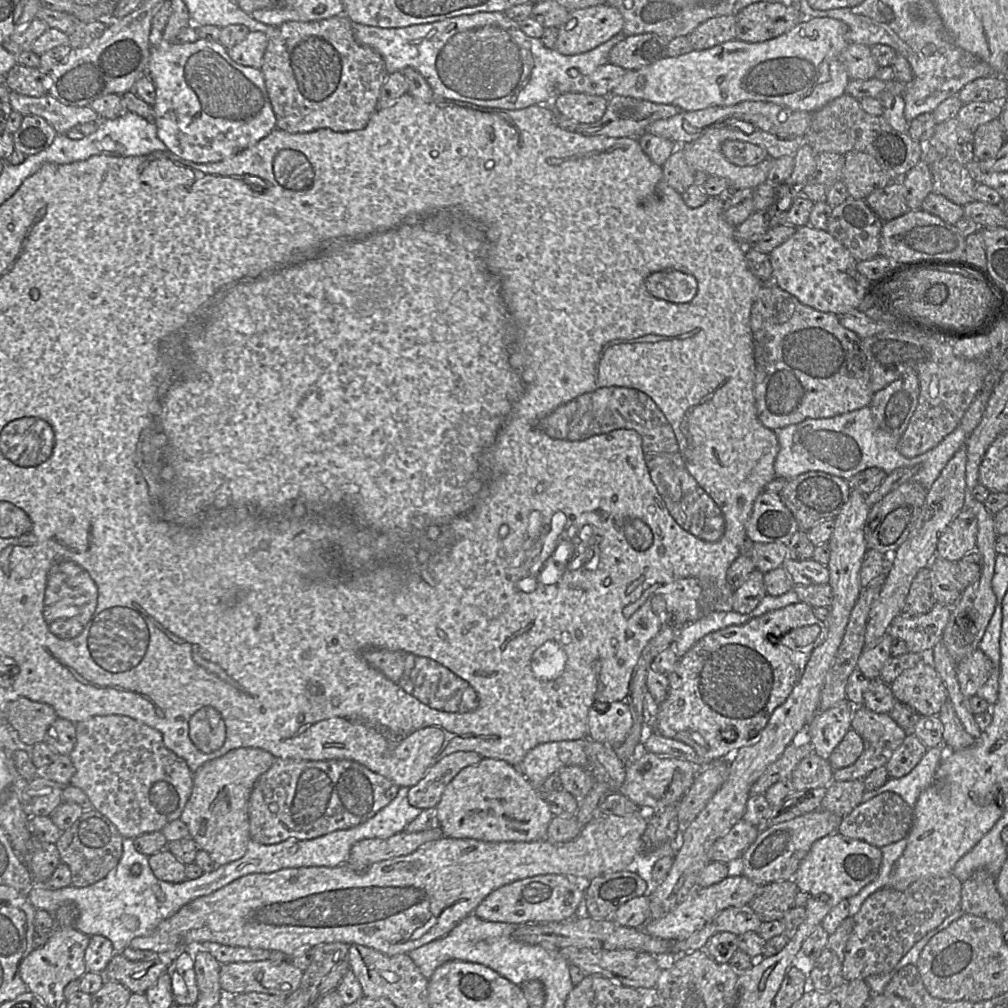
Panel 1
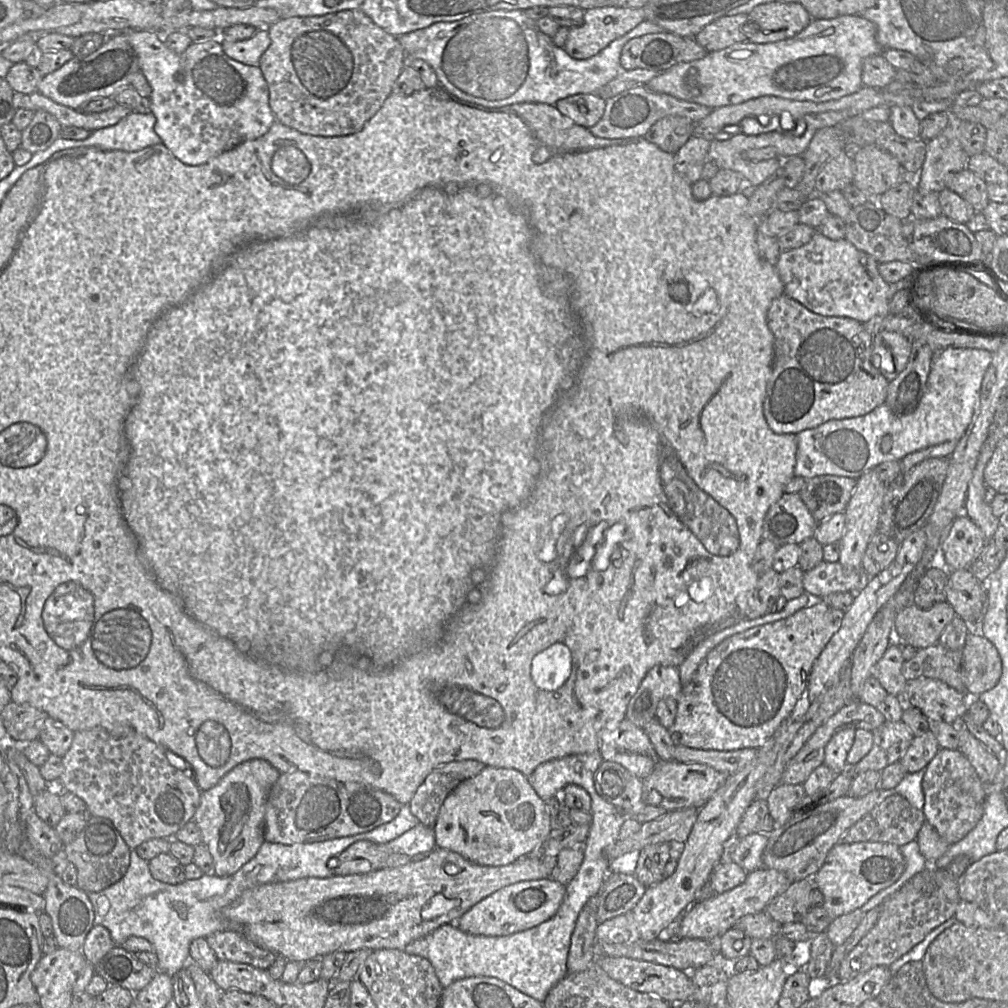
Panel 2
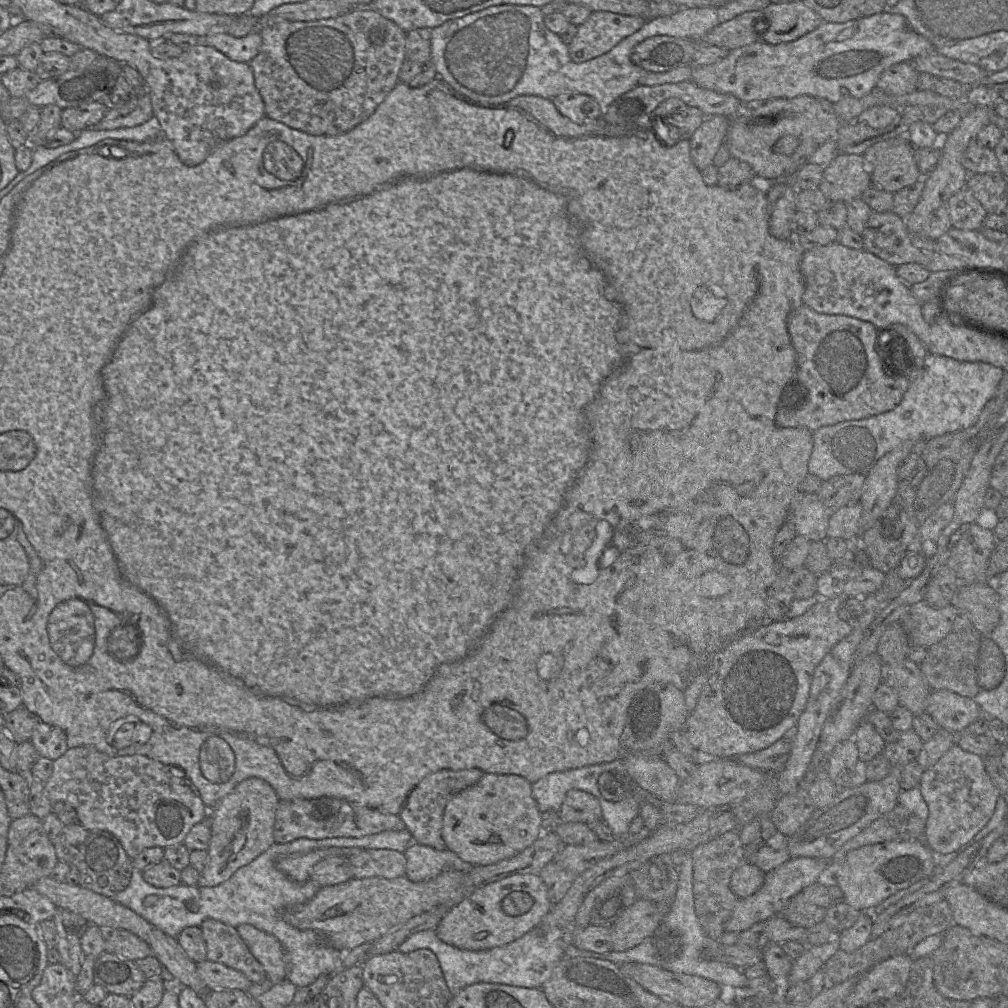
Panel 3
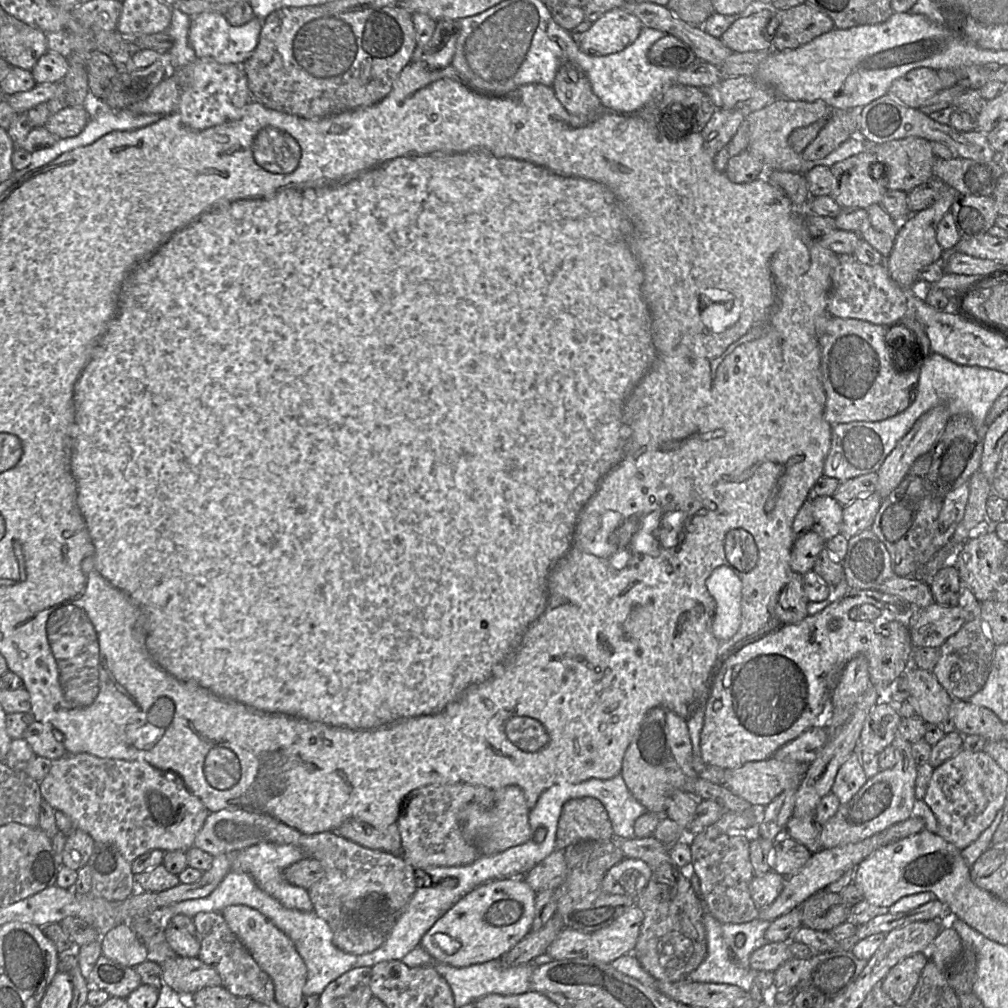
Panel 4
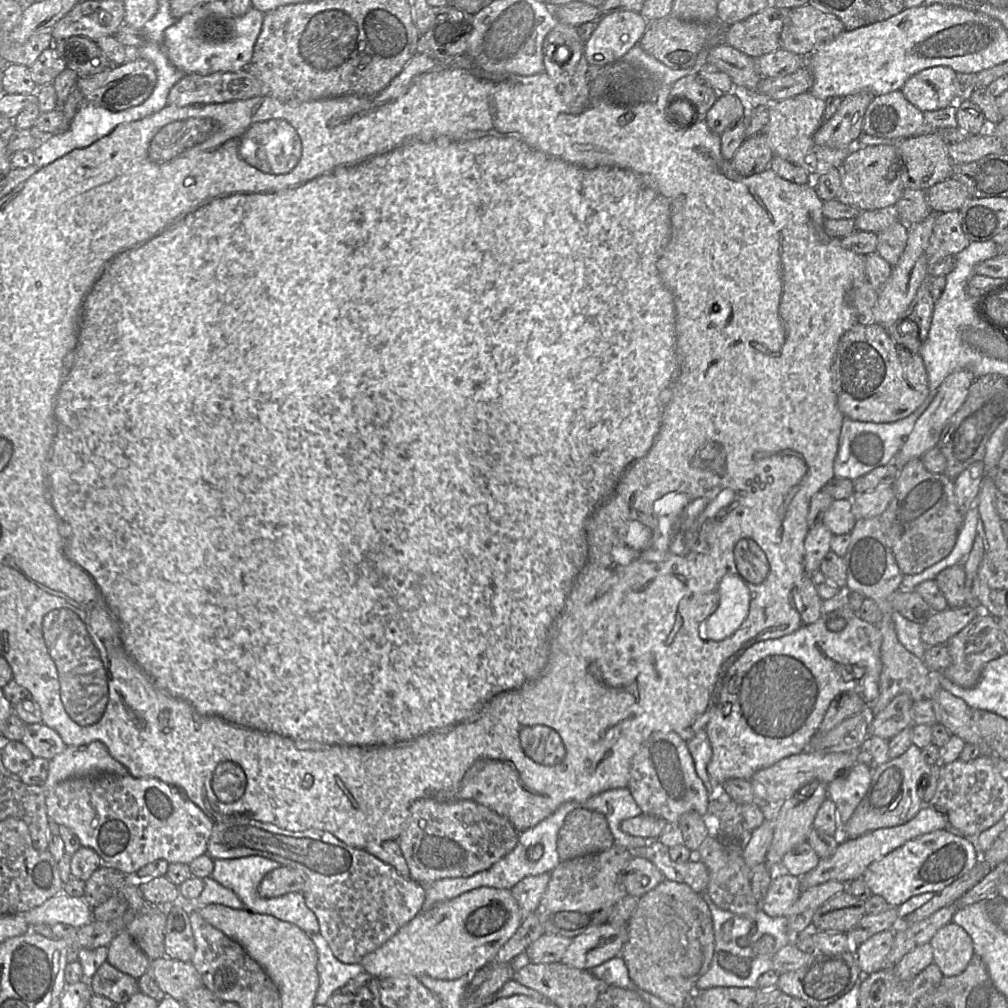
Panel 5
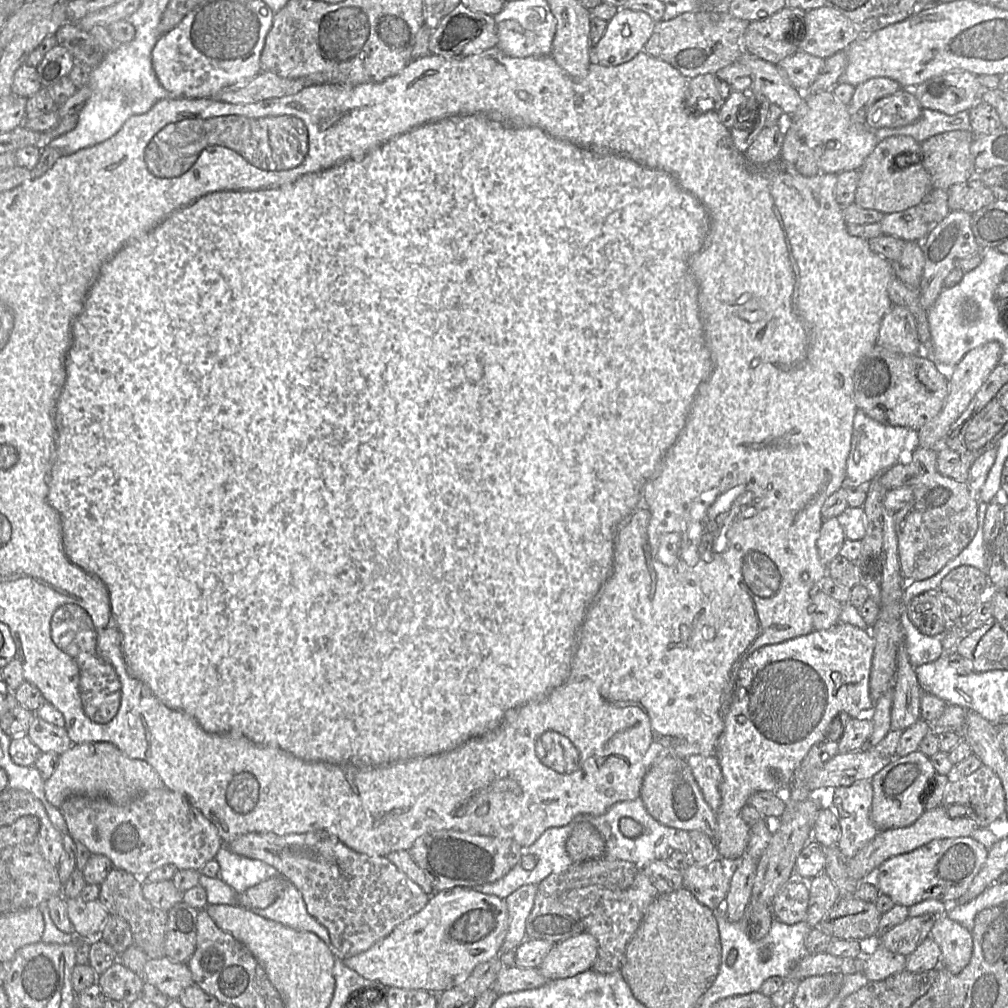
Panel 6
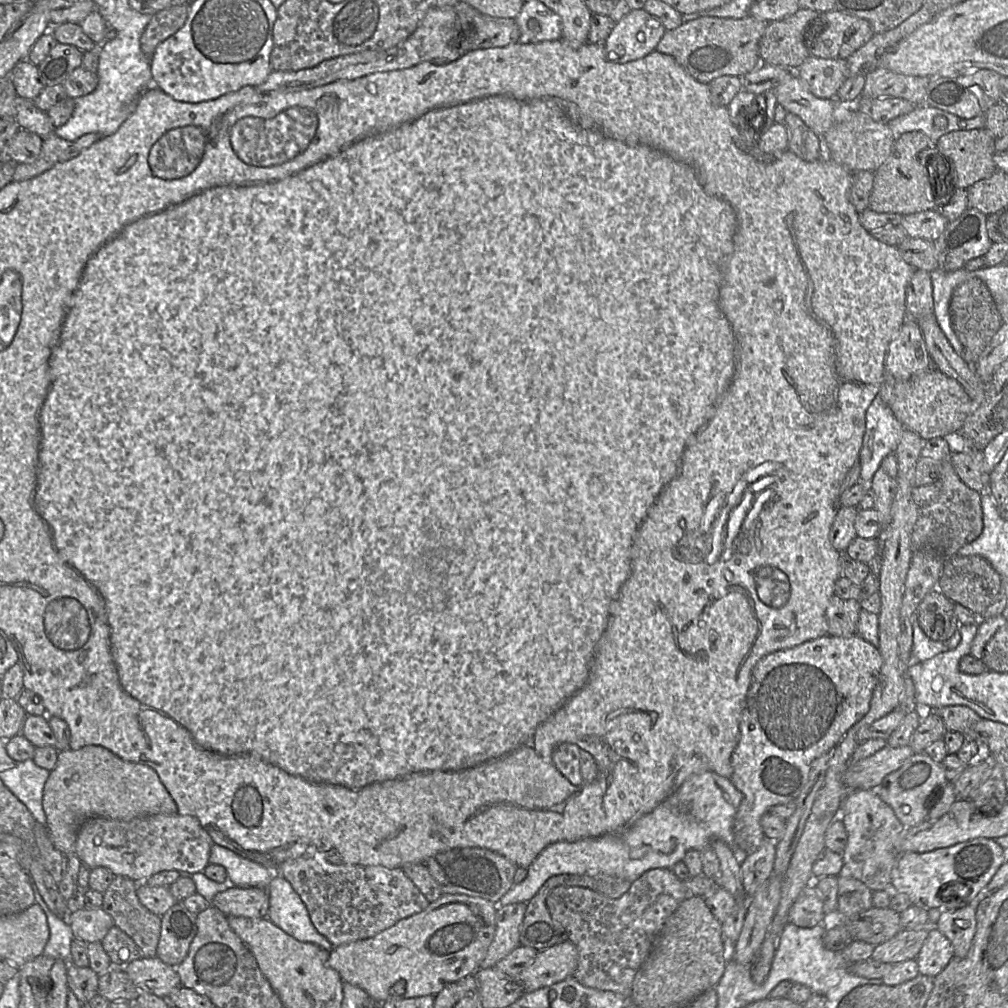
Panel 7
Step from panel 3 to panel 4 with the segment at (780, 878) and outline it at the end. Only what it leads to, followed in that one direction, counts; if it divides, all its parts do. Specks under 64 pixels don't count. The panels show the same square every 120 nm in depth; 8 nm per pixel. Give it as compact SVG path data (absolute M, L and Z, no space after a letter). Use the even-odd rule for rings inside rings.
M911 816L909 819L897 823L862 841L836 846L830 849L820 849L812 853L810 859L800 870L786 877L784 887L778 897L770 905L759 909L758 918L760 920L773 921L781 915L788 913L795 907L799 907L818 891L823 890L826 886L838 880L846 872L853 871L864 859L878 848L913 836L924 829L924 820L917 816Z

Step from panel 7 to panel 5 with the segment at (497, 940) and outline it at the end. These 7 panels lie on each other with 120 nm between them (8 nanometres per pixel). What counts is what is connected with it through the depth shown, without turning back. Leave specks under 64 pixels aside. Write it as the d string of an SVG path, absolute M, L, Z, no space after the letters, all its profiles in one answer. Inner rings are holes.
M550 873L528 876L519 881L511 893L516 900L521 917L524 919L534 913L550 880Z

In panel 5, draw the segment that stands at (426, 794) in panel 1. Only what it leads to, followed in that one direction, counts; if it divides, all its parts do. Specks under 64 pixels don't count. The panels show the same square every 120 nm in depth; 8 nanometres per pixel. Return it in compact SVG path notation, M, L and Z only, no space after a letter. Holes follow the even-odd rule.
M420 798L411 804L405 827L396 841L409 868L410 878L422 886L429 886L441 879L468 877L489 869L515 848L519 837L508 819L475 801L445 802Z

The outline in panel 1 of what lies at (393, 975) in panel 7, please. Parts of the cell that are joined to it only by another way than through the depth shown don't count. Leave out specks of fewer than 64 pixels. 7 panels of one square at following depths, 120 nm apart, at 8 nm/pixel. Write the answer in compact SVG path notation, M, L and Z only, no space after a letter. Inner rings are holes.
M542 875L531 877L505 885L489 894L473 911L477 918L492 923L539 924L562 922L584 914L584 891L580 890L572 878L562 875Z

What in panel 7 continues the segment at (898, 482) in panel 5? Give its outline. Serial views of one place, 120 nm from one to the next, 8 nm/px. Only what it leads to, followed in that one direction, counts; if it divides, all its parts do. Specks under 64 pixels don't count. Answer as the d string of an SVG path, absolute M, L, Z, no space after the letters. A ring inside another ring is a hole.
M941 437L926 441L921 450L921 457L929 457L942 464L940 492L936 501L920 508L911 536L912 554L916 550L929 548L945 559L950 558L956 555L960 548L976 540L983 530L981 493L969 488L959 479L950 462L950 454L948 442Z

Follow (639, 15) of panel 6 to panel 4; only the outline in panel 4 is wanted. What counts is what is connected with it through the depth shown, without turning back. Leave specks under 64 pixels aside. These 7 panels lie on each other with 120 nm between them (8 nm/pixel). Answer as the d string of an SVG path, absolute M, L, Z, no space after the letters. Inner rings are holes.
M616 8L592 23L579 43L579 48L591 56L617 53L632 44L643 27L635 15L623 8Z

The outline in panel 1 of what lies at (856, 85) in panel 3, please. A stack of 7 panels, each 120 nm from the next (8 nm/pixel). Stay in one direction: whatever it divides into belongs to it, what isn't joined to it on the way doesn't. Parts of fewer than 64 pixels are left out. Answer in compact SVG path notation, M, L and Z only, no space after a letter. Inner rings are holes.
M834 18L802 19L790 31L764 42L748 43L734 39L709 49L692 50L677 57L666 56L637 70L627 70L611 94L674 105L683 111L731 106L743 101L763 101L795 111L813 113L845 94L850 77L840 61L840 55L850 43L847 30L845 23Z

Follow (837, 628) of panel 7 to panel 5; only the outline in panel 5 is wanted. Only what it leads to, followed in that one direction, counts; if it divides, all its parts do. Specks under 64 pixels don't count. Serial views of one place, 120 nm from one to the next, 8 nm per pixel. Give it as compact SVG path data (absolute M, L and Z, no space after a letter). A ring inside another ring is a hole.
M808 575L793 590L791 602L799 612L803 625L816 622L822 615L821 606L823 600L818 595L813 581Z

